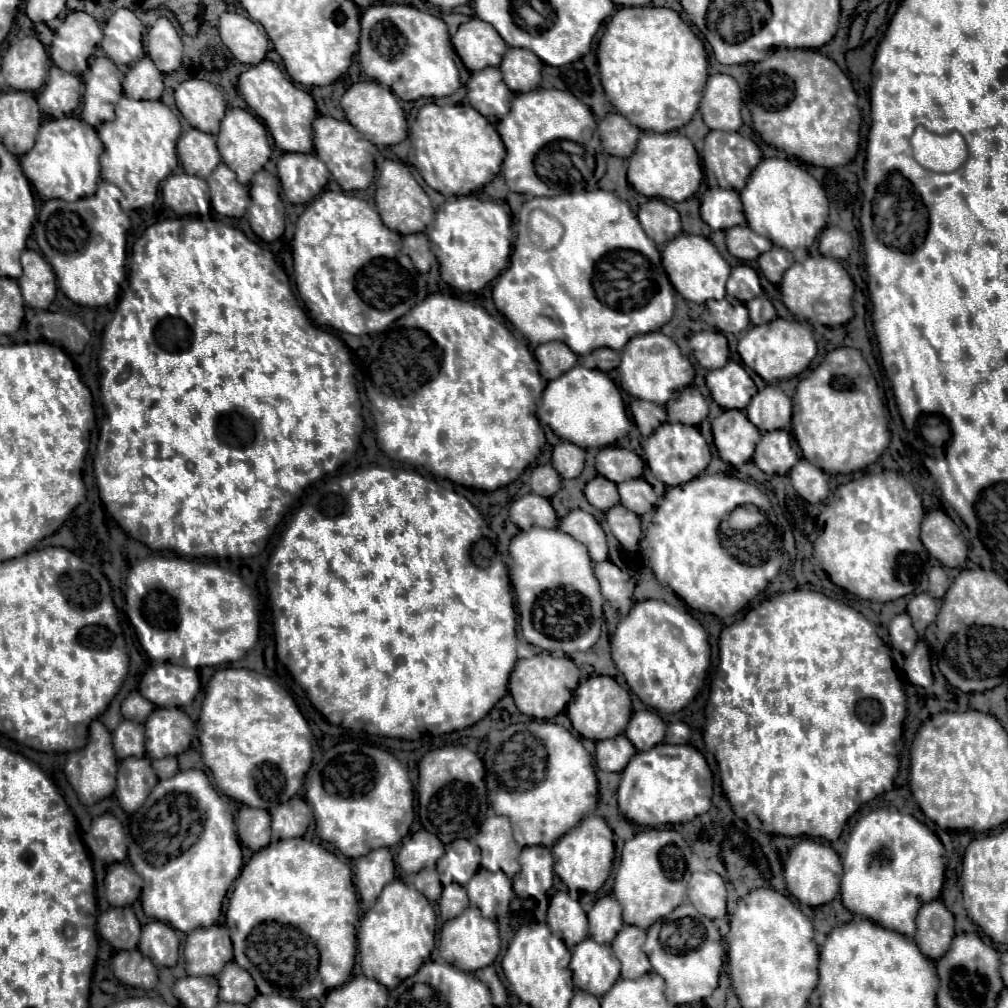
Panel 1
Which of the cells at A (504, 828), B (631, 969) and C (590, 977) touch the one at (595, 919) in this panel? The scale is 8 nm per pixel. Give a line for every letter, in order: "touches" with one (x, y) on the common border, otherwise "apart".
A: apart
B: touches (615, 935)
C: touches (598, 942)

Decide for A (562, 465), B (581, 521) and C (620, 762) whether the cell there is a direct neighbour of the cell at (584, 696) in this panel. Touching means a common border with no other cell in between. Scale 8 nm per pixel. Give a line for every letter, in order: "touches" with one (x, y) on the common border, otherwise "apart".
A: apart
B: apart
C: touches (610, 738)

